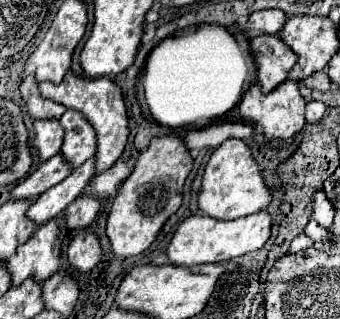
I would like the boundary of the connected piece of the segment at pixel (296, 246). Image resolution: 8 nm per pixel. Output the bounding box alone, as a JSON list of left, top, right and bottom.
[290,234,314,252]

